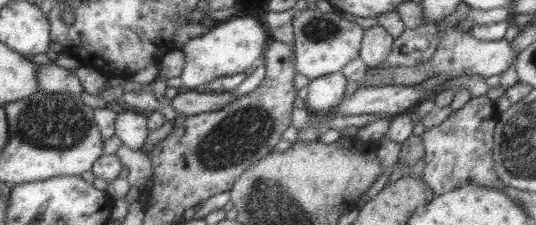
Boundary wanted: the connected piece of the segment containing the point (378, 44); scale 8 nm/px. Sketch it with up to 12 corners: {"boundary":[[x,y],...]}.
{"boundary":[[380,24],[365,29],[360,59],[374,69],[395,38]]}

